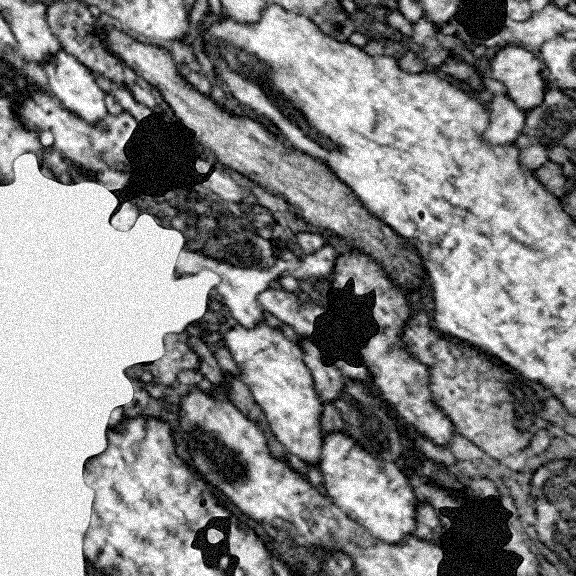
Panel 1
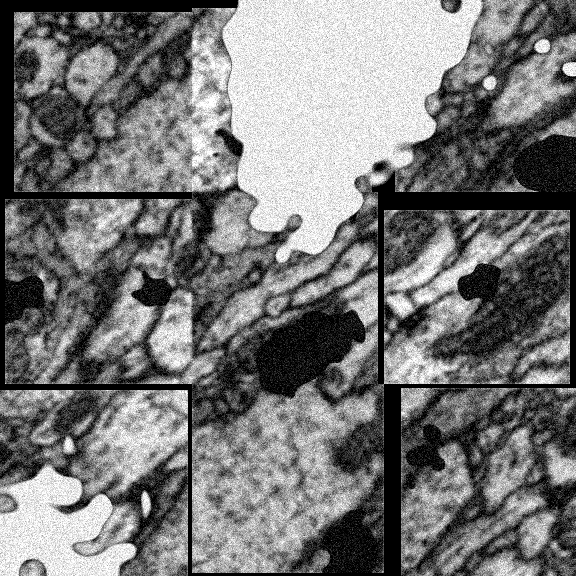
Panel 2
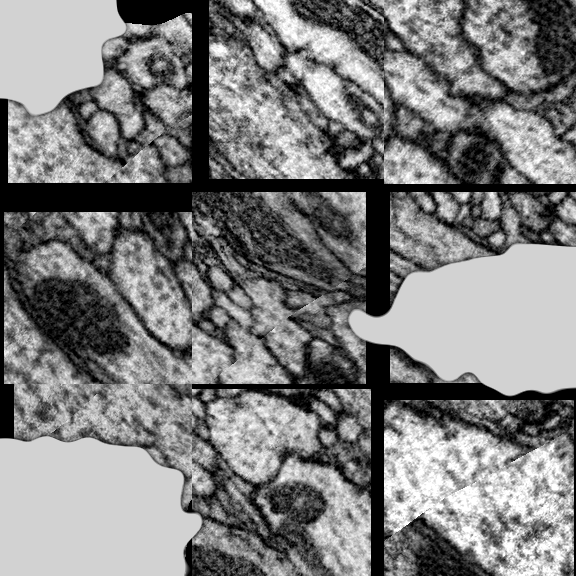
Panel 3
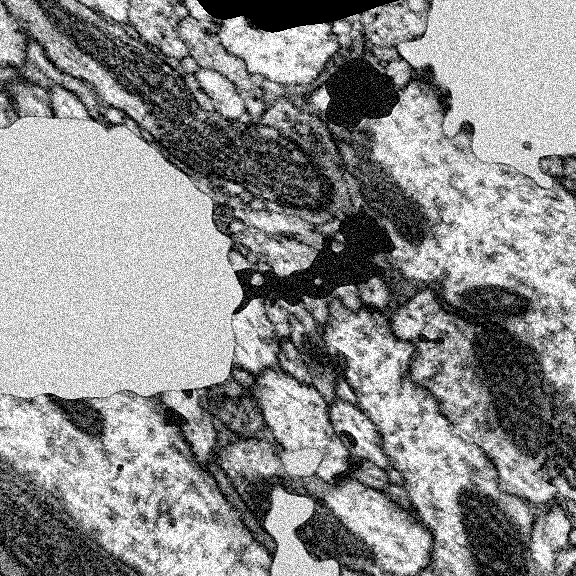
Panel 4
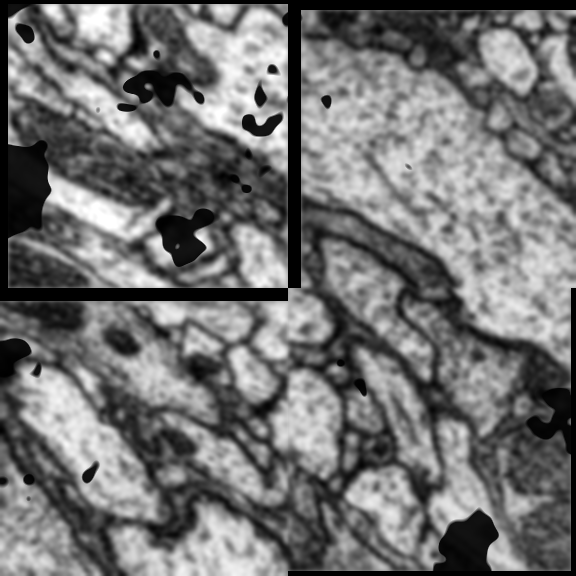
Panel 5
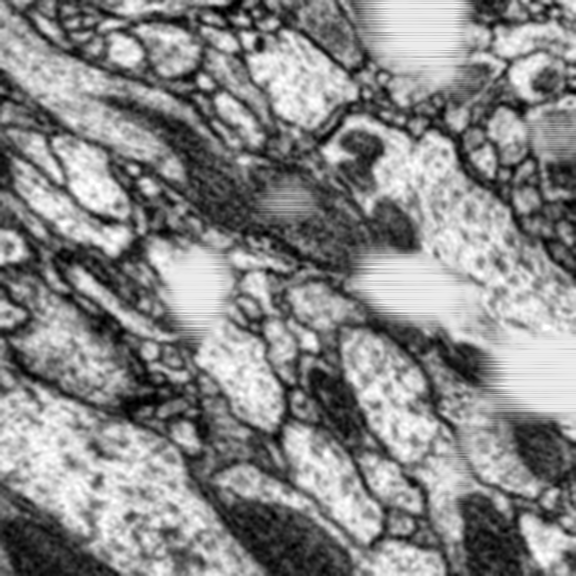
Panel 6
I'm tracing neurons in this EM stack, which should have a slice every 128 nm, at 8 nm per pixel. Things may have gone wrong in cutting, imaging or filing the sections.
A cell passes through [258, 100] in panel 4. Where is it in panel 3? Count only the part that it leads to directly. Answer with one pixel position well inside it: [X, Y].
[201, 451]

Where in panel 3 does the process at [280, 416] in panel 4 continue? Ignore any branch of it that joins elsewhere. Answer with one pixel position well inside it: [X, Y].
[148, 280]

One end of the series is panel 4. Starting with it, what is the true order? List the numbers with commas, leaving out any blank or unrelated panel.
4, 6, 3, 1, 2, 5

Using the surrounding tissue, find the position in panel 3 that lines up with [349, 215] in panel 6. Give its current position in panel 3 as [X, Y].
[297, 219]

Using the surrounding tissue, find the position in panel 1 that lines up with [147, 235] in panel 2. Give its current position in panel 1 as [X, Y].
[429, 422]

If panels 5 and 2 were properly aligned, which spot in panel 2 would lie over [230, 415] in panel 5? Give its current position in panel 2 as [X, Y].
[539, 25]

